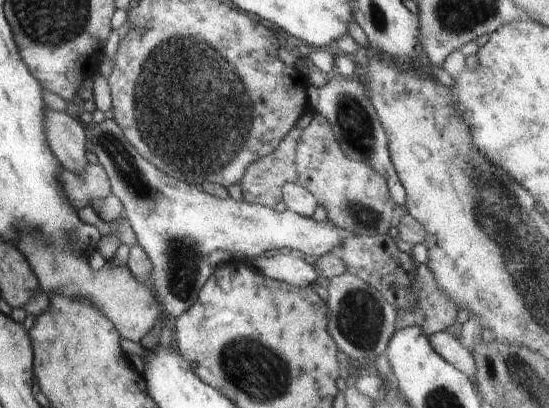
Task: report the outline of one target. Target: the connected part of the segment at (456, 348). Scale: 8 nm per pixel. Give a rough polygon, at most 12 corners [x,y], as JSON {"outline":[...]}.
{"outline":[[446,330],[428,338],[433,351],[473,380],[476,363]]}

